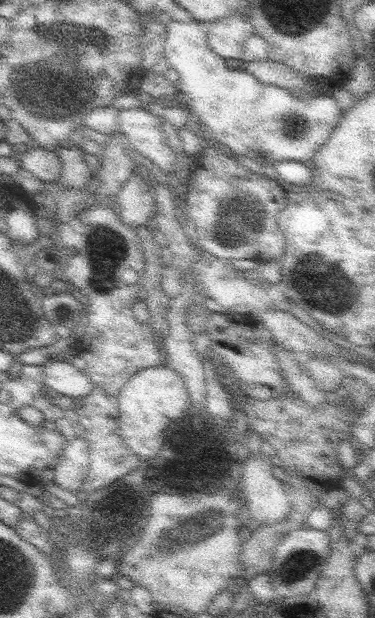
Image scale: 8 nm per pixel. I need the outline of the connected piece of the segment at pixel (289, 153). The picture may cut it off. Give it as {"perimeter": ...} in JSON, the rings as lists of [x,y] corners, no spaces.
{"perimeter":[[[165,21],[165,35],[163,57],[179,73],[179,101],[199,119],[203,133],[223,143],[235,159],[243,155],[261,165],[279,165],[283,161],[311,163],[343,115],[337,101],[329,95],[313,95],[309,101],[303,101],[289,89],[263,85],[249,71],[227,69],[225,59],[209,49],[205,25],[199,21]]]}

